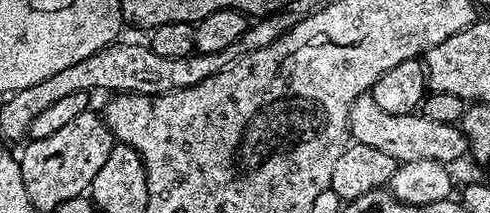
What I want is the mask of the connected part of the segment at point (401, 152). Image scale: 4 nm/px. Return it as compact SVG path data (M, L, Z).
M367 94L356 98L356 102L350 111L350 135L353 143L372 146L376 150L381 150L383 154L389 154L393 160L399 164L413 162L417 159L434 159L445 166L452 165L453 160L458 160L468 152L468 141L466 135L462 133L461 127L457 123L445 124L442 120L429 120L423 114L384 114L380 106L376 106L376 98L372 94Z

